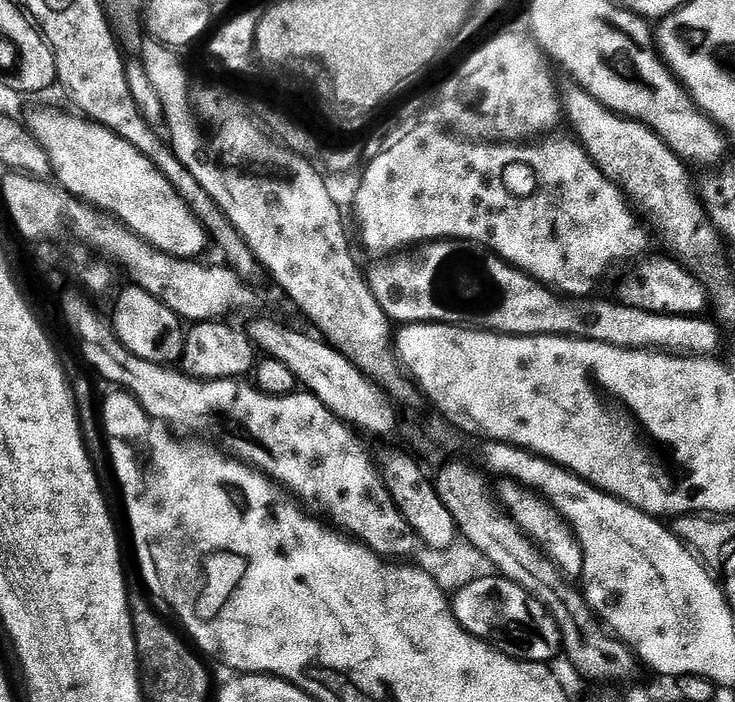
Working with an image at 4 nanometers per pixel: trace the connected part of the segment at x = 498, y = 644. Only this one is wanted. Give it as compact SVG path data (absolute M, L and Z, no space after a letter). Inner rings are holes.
M504 574L490 578L482 578L476 581L469 588L462 588L455 591L451 597L452 613L458 618L462 625L470 623L470 631L478 640L484 640L493 648L512 656L516 660L525 660L531 664L548 664L556 655L561 655L562 640L560 644L560 628L556 625L554 617L548 613L548 608L540 600L535 600L526 589L512 580L507 580Z

